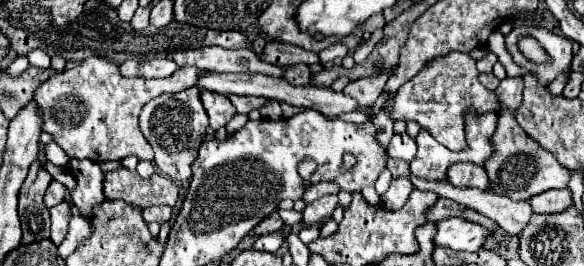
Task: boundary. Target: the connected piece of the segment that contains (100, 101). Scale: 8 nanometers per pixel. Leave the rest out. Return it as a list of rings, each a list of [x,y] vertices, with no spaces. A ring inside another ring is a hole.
[[[92,56],[82,60],[82,64],[66,68],[64,72],[52,74],[48,80],[44,80],[34,92],[34,102],[44,120],[42,132],[48,132],[70,158],[106,162],[136,156],[138,160],[152,160],[154,152],[138,128],[138,112],[144,104],[160,94],[174,94],[198,86],[198,78],[202,74],[206,72],[200,68],[184,66],[168,78],[124,78],[118,64],[100,56]]]

